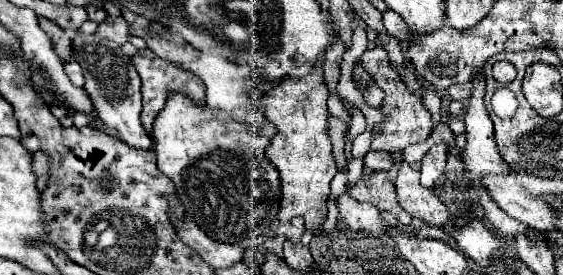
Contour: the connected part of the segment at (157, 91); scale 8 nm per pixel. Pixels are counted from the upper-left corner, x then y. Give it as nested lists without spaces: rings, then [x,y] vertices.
[[[141,49],[141,51],[137,51],[133,57],[131,57],[131,61],[133,61],[133,65],[135,65],[135,69],[137,69],[137,73],[139,73],[139,77],[141,77],[141,93],[143,93],[143,111],[141,111],[141,123],[143,123],[143,127],[145,127],[145,131],[151,135],[151,125],[153,125],[153,119],[155,119],[155,115],[163,109],[163,105],[165,105],[165,99],[171,95],[171,93],[183,93],[185,97],[189,97],[195,105],[205,105],[205,85],[203,85],[203,81],[197,77],[197,75],[193,75],[191,71],[187,71],[187,69],[183,69],[183,67],[179,67],[179,65],[175,65],[175,63],[171,63],[171,61],[167,61],[167,59],[161,59],[161,57],[157,57],[151,49]]]

